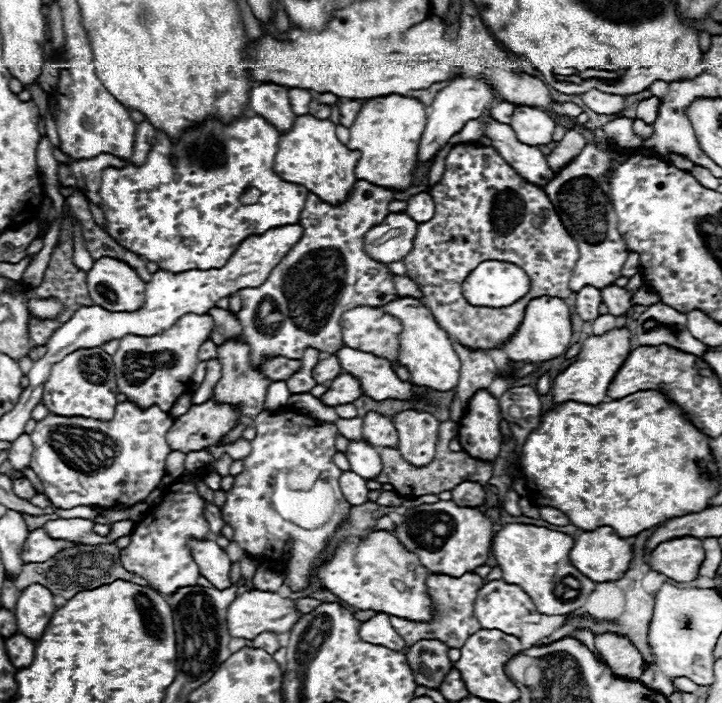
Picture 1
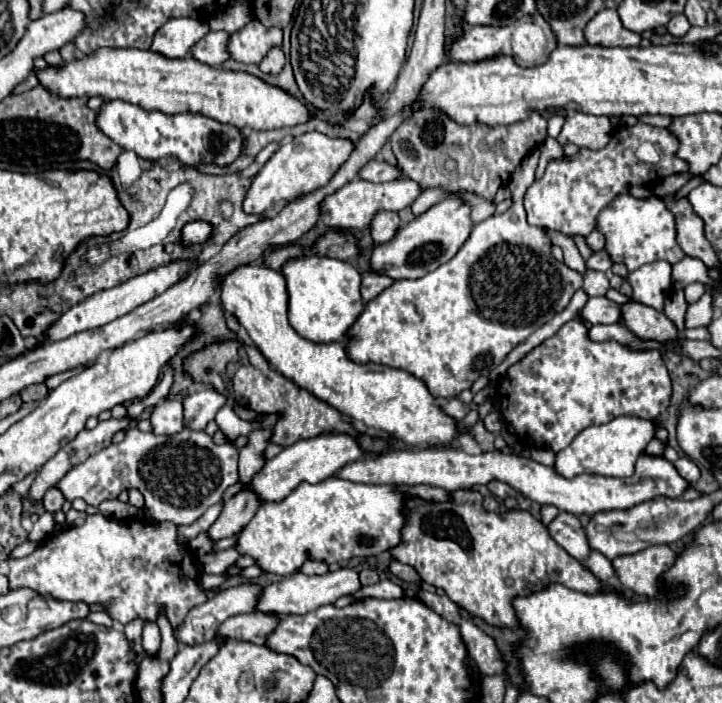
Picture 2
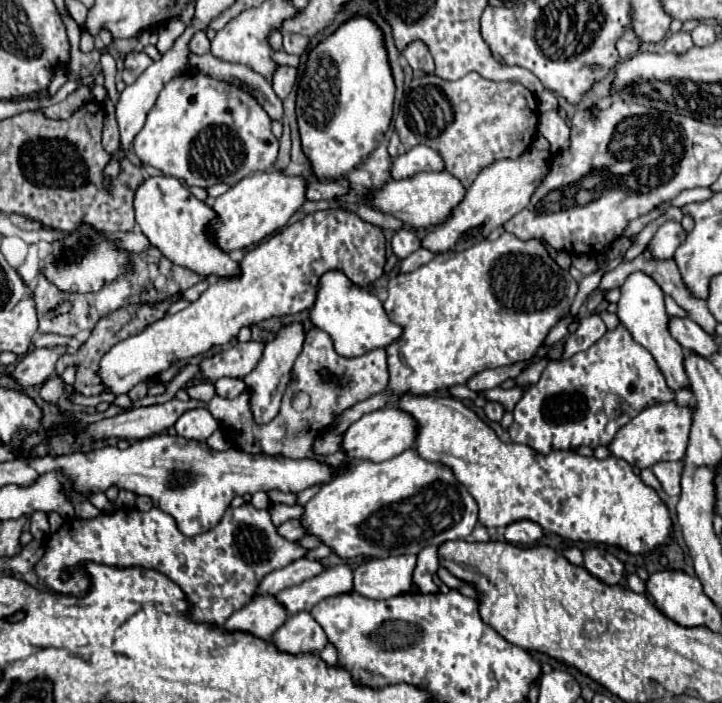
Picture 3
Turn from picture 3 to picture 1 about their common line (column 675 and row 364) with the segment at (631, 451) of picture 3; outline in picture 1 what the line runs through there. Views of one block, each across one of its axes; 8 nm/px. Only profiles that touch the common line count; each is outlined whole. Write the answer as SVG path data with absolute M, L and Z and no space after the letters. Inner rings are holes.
M396 298L394 302L386 304L384 310L402 320L404 330L400 334L398 360L412 374L410 382L416 386L428 386L428 388L434 388L440 392L456 388L458 374L460 374L460 360L452 348L448 334L440 328L440 324L432 316L432 312L416 298Z

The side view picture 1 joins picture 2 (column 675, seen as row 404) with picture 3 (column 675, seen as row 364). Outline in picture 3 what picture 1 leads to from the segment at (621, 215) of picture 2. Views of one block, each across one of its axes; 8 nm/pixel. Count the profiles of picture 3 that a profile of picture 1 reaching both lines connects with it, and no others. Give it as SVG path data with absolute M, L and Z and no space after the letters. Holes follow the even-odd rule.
M664 222L652 236L648 250L656 260L668 260L674 256L676 248L686 240L686 232L678 222Z

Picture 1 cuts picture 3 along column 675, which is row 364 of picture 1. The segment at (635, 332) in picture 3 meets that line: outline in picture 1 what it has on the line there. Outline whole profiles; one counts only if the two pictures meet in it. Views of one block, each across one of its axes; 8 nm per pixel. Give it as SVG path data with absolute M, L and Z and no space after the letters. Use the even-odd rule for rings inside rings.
M348 346L336 350L334 356L338 358L340 368L360 382L360 388L368 398L406 400L414 394L414 386L410 382L402 382L394 374L390 362L384 358L360 350L350 350Z

